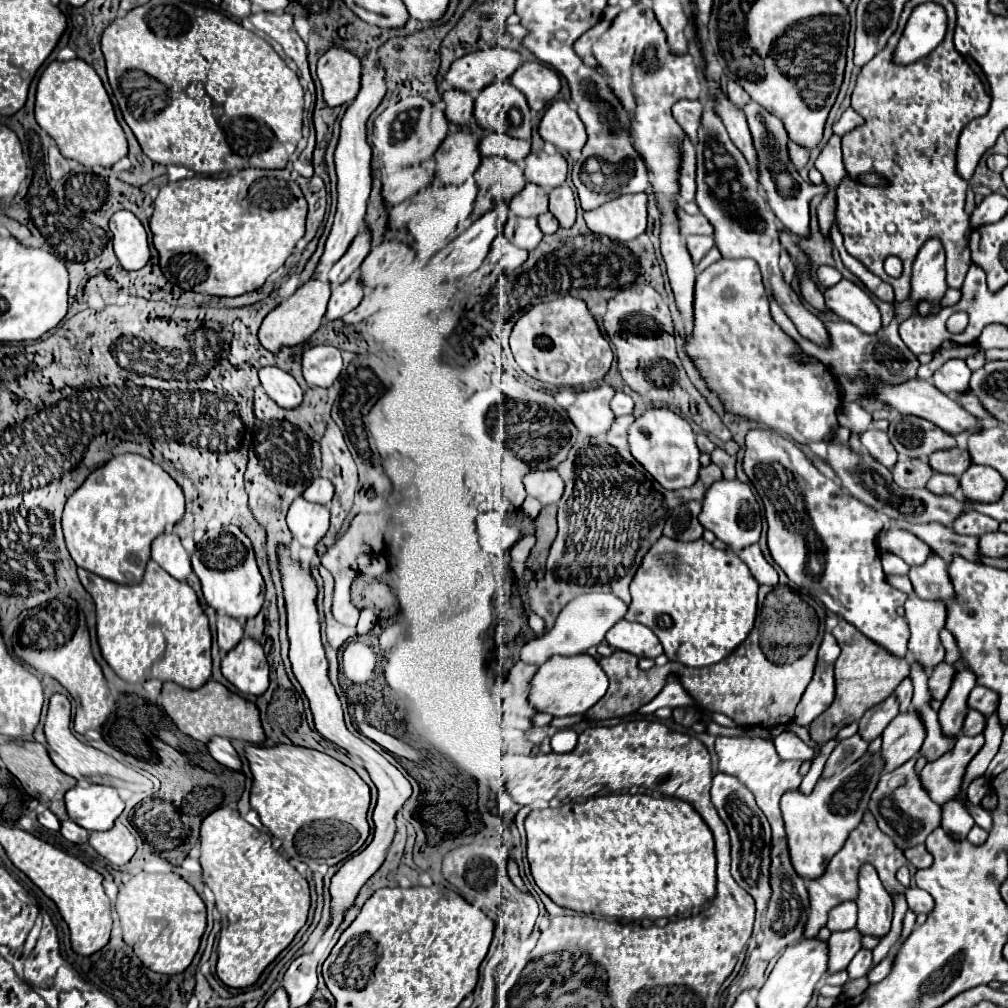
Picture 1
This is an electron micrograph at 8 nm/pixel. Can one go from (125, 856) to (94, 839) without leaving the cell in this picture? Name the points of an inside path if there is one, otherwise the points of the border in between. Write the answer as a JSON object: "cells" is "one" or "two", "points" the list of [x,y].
{"cells":"one","points":[[112,846]]}

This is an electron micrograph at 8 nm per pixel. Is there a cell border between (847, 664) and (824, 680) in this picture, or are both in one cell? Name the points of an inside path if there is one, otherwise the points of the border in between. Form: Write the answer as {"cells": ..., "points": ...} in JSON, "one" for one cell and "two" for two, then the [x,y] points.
{"cells":"two","points":[[809,728],[812,721],[824,713],[835,699],[835,664],[840,656],[841,649],[831,632]]}

